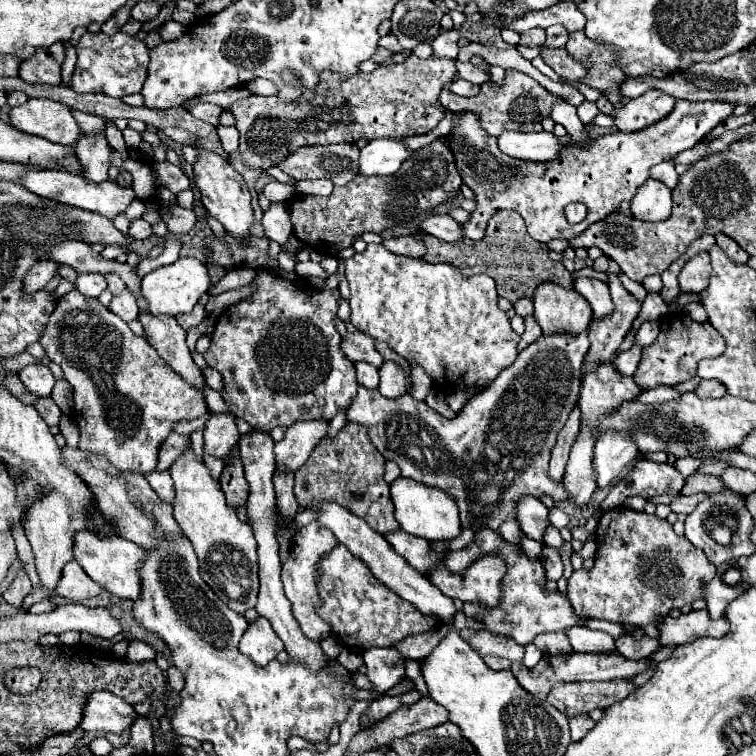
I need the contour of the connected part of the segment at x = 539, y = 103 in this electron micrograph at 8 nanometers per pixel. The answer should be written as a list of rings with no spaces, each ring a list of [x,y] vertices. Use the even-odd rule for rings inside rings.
[[[506,70],[504,82],[498,86],[494,82],[484,82],[478,96],[472,98],[462,98],[452,94],[448,88],[444,88],[440,92],[440,104],[452,112],[464,112],[464,110],[472,110],[478,112],[482,128],[488,130],[488,134],[492,136],[500,136],[502,130],[520,130],[520,132],[540,132],[542,130],[542,120],[546,116],[550,116],[552,106],[560,100],[560,96],[554,96],[550,92],[546,92],[544,86],[540,86],[536,80],[532,80],[530,76],[518,72],[518,70]]]

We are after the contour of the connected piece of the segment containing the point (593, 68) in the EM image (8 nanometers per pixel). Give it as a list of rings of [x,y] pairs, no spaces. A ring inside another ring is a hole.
[[[572,32],[566,50],[568,54],[572,52],[574,60],[582,62],[588,68],[582,84],[600,90],[610,102],[620,102],[618,88],[624,82],[624,72],[616,68],[616,62],[612,60],[612,48],[604,48],[588,40],[584,32]]]

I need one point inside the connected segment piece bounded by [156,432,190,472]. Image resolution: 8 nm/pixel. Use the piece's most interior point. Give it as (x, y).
(171, 447)

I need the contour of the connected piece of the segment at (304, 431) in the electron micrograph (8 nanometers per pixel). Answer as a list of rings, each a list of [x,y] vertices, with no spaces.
[[[328,420],[294,422],[286,428],[284,438],[276,442],[276,462],[282,472],[296,472],[312,454],[316,444],[326,436]]]

